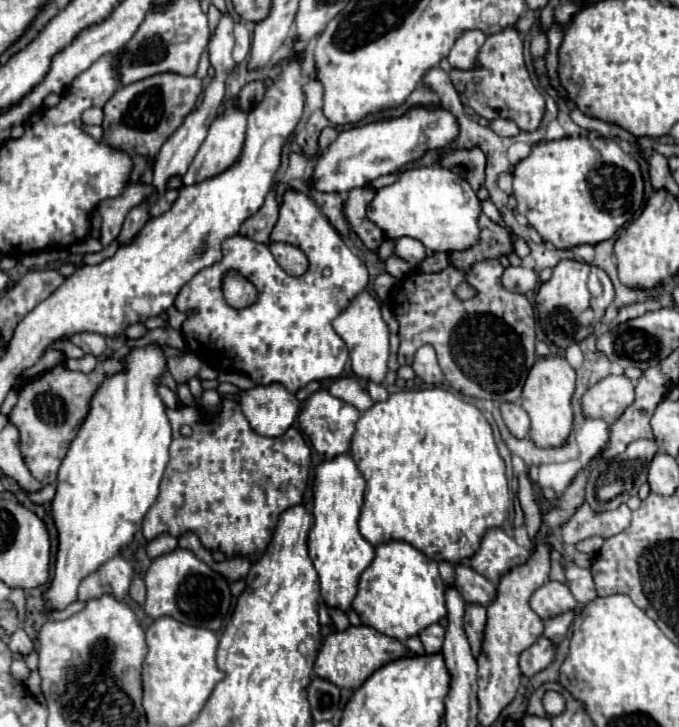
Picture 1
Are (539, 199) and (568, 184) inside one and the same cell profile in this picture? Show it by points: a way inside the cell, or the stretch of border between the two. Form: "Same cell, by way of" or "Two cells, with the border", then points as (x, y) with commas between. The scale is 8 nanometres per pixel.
Same cell, by way of (547, 182)

